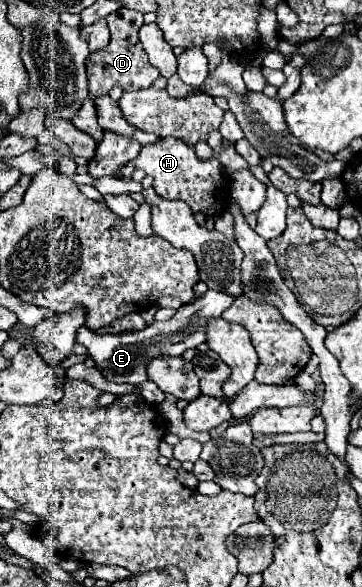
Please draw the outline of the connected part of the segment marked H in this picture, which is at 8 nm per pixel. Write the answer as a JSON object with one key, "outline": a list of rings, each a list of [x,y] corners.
{"outline":[[[174,137],[160,139],[158,143],[142,147],[136,161],[130,161],[120,173],[124,177],[130,177],[136,169],[142,169],[146,175],[154,179],[154,189],[164,199],[182,199],[190,205],[192,213],[204,213],[204,215],[218,215],[220,209],[226,205],[228,197],[228,177],[222,173],[218,159],[206,159],[200,161],[194,153],[194,147],[184,145],[184,141],[176,141]]]}

